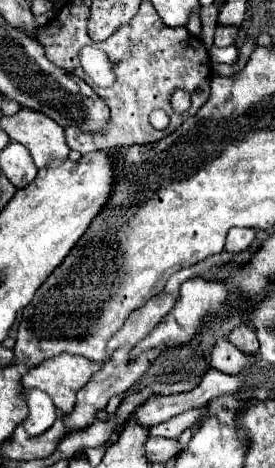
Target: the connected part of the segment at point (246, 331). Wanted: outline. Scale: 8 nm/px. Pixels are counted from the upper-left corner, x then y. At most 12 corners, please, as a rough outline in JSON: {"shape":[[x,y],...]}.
{"shape":[[246,324],[236,326],[228,340],[246,354],[258,352],[254,330]]}

